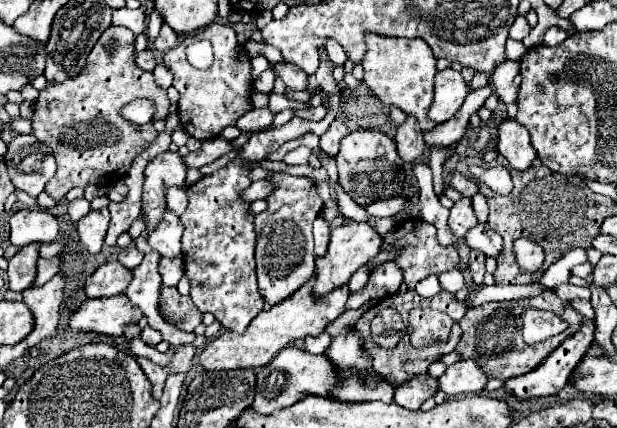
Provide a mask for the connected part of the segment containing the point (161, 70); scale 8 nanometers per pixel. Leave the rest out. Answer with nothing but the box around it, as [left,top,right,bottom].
[153,63,173,89]

